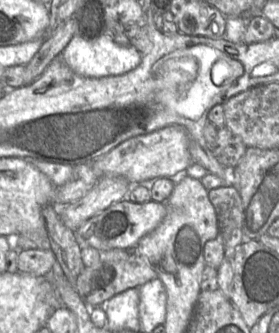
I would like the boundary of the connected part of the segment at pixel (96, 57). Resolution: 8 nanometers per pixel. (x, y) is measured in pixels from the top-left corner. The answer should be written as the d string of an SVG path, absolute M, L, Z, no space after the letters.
M106 33L95 39L74 35L60 57L75 73L91 78L125 74L142 59L133 45L120 46Z

